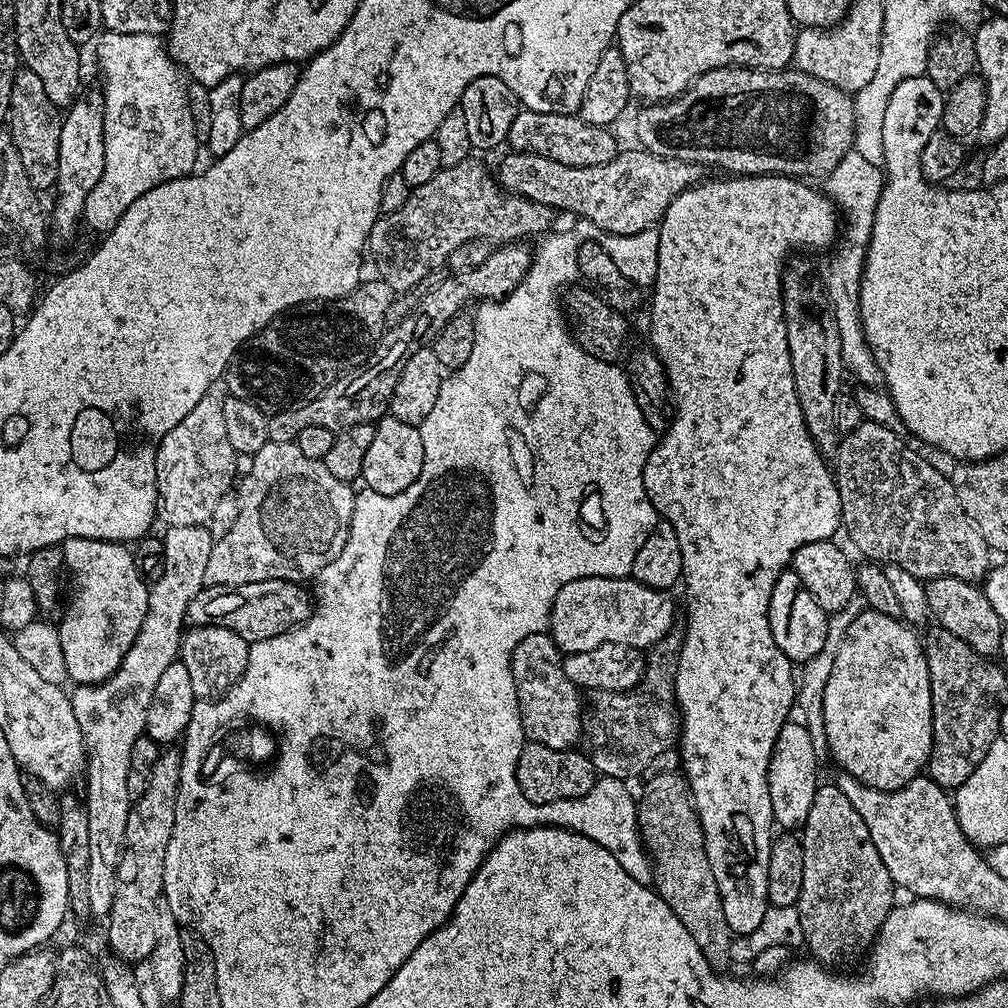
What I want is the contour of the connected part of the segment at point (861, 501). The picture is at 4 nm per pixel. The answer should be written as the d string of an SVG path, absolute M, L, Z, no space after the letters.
M871 418L865 419L839 441L834 459L840 518L864 558L884 566L893 564L901 567L921 582L939 576L957 576L963 580L980 582L989 575L993 567L993 549L988 547L982 534L978 534L974 522L966 518L966 510L962 510L962 502L958 502L951 479L945 473L943 476L930 461L911 452L886 425L875 424Z

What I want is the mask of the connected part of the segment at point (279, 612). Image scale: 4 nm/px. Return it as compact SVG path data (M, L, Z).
M267 580L250 582L246 586L223 590L204 590L188 607L187 623L192 626L212 625L217 628L234 630L242 639L249 642L274 638L303 624L313 611L314 604L308 601L307 587L295 580Z

